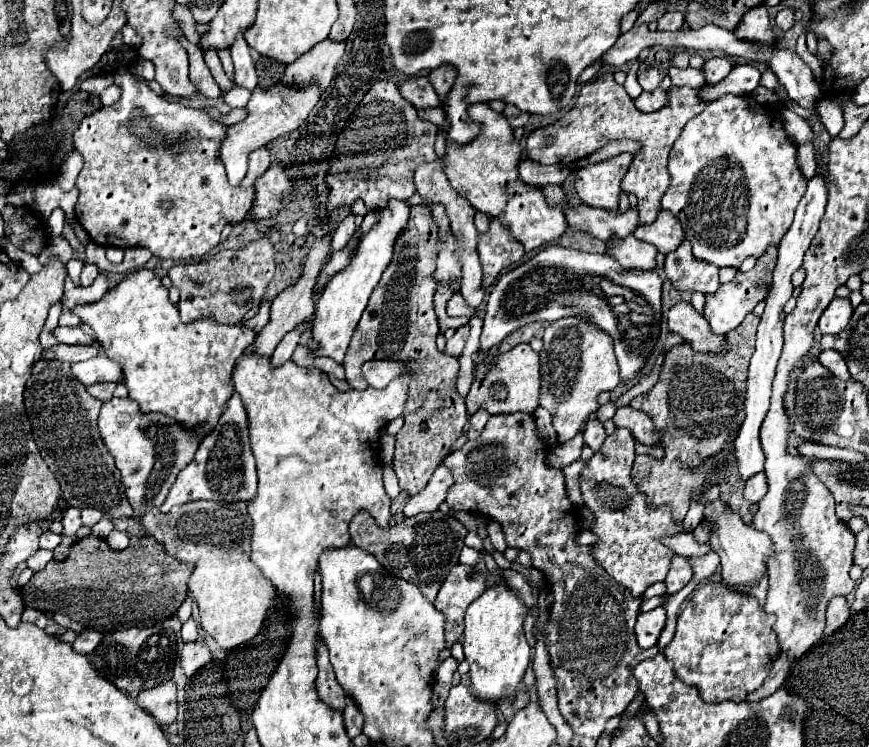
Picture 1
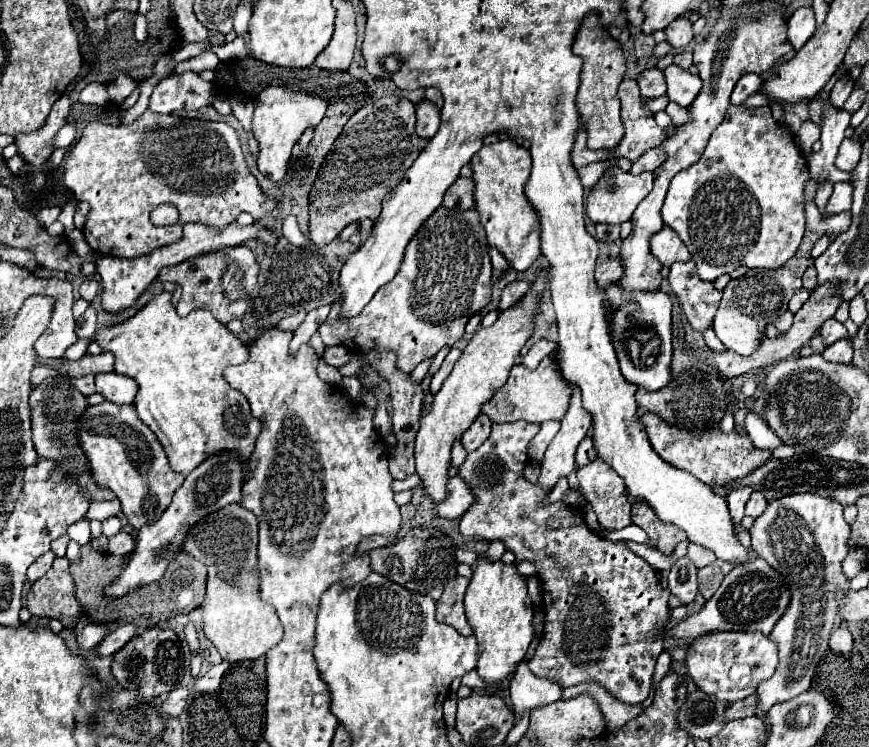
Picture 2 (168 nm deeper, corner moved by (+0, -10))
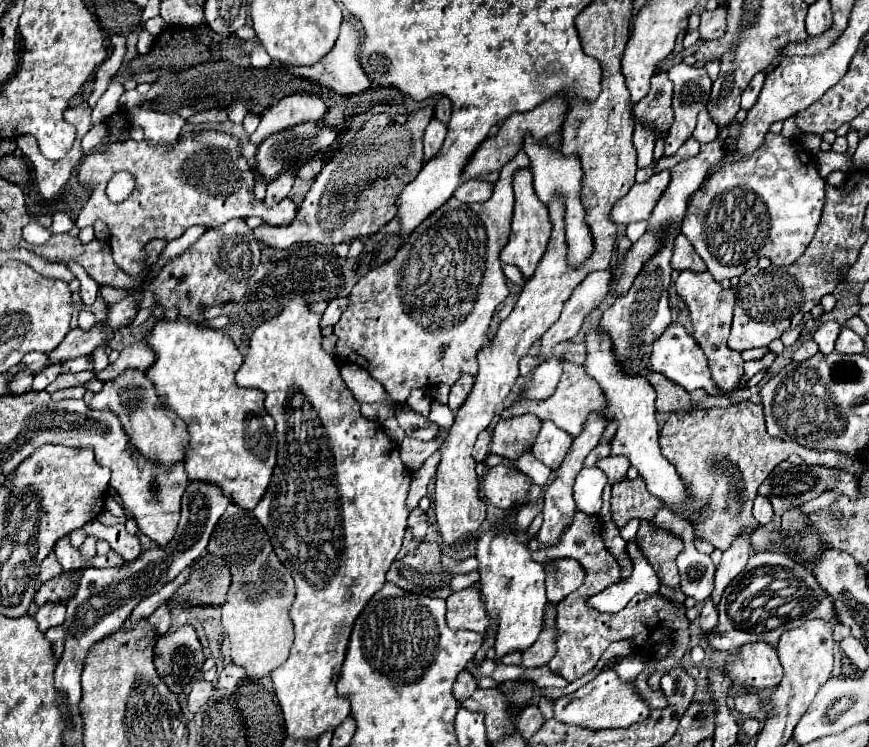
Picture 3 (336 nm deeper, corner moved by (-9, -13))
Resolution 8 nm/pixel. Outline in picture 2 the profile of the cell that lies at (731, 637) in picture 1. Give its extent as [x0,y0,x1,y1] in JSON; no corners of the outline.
[686,631,778,701]

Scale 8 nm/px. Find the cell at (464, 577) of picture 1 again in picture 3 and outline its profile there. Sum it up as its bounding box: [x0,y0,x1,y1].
[447,586,489,634]

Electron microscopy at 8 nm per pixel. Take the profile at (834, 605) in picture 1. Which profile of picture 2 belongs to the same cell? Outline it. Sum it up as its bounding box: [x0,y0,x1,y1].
[830,627,852,653]

